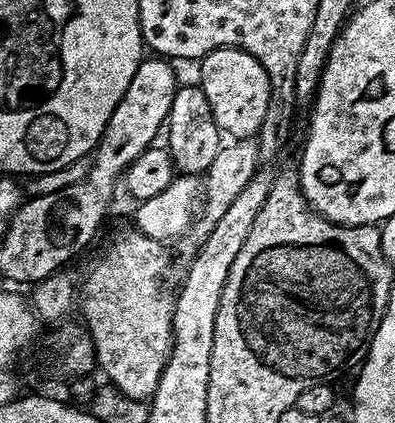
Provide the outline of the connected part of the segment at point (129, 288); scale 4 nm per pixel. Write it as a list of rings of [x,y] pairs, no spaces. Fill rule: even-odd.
[[[130,228],[125,230],[122,234],[117,234],[113,238],[113,243],[106,248],[101,254],[101,259],[90,268],[85,274],[85,283],[80,283],[79,298],[85,301],[85,322],[89,325],[87,331],[88,337],[93,344],[93,352],[95,355],[96,365],[101,366],[101,370],[106,374],[108,381],[115,388],[119,388],[119,392],[123,392],[128,398],[140,398],[142,400],[152,399],[155,388],[159,384],[159,378],[167,363],[169,363],[169,353],[173,350],[173,306],[175,298],[172,293],[170,295],[167,291],[161,290],[161,277],[169,270],[169,254],[165,251],[166,243],[164,241],[149,238],[141,230]]]

